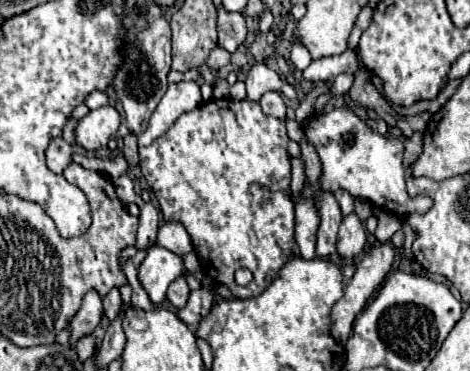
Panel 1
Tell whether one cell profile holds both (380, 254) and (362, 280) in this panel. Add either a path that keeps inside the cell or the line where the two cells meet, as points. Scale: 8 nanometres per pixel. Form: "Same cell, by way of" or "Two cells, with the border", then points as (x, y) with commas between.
Same cell, by way of (378, 270)

